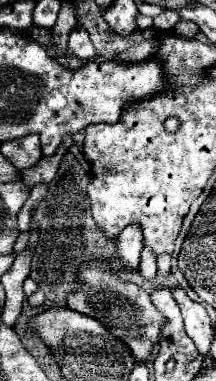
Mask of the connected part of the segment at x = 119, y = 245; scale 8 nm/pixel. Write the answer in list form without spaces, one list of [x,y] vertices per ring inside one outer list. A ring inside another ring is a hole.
[[[126,227],[120,237],[116,239],[116,257],[122,261],[122,269],[136,271],[140,263],[140,251],[142,251],[142,235],[140,227]]]

